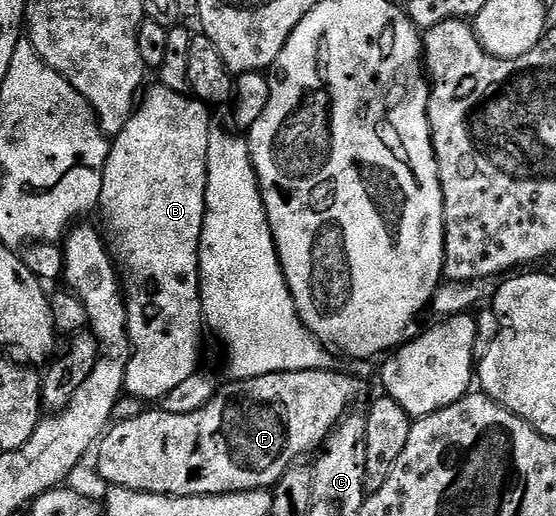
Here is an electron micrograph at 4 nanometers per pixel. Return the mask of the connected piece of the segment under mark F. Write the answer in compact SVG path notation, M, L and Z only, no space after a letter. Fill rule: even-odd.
M331 368L315 369L314 371L286 371L285 373L271 373L270 375L262 375L255 377L249 381L232 381L229 389L224 389L215 394L212 400L207 401L198 411L190 411L186 415L178 415L177 413L168 413L162 407L152 407L147 411L141 411L135 417L131 417L129 421L122 421L113 424L107 430L103 439L99 442L98 469L101 471L102 477L108 481L109 486L117 485L118 487L126 487L134 491L142 491L143 493L157 493L158 495L166 495L167 497L213 497L214 495L222 495L230 493L239 495L246 491L254 491L255 489L271 490L284 477L284 474L297 464L307 453L315 454L331 436L336 426L353 408L351 406L364 393L364 385L356 377L351 377L348 373L332 373Z

